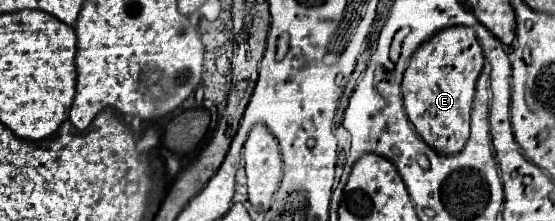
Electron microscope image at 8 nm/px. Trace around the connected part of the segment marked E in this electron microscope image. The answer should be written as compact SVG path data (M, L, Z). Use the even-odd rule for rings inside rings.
M447 27L427 39L411 57L403 77L403 101L409 121L423 141L439 153L459 153L469 139L469 111L475 81L485 65L477 35L471 27Z

